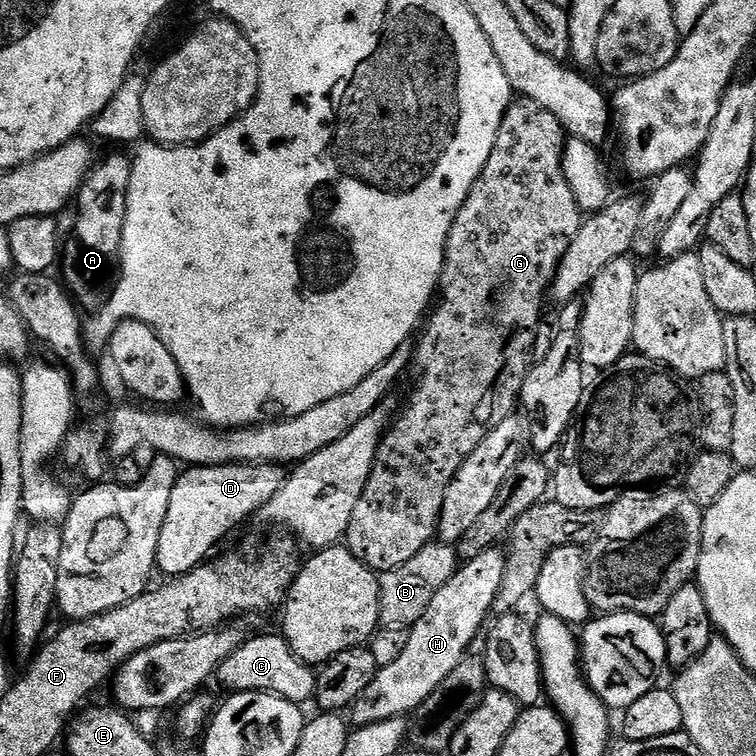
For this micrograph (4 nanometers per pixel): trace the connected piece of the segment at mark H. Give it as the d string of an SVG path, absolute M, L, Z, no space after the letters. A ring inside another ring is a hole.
M499 547L488 548L480 556L459 565L450 580L434 594L420 620L410 628L406 650L402 650L402 655L390 662L390 666L379 669L365 692L353 701L350 720L356 728L386 722L395 716L407 717L438 690L446 674L469 653L473 641L493 615L498 590L502 590L502 574L506 574L506 555Z

